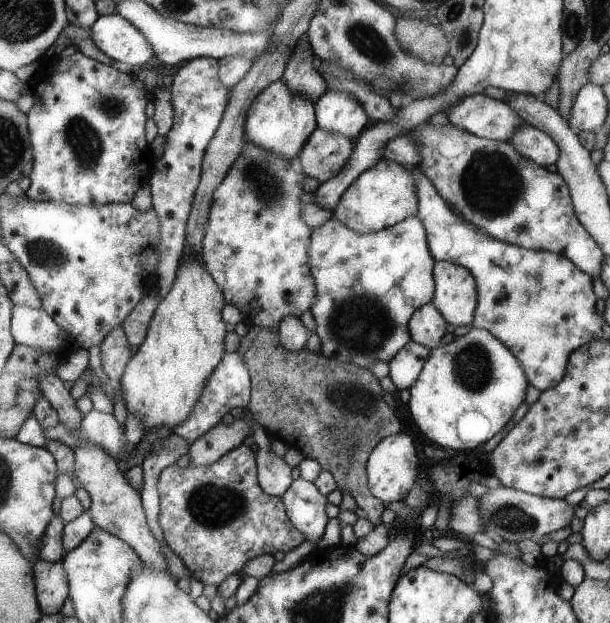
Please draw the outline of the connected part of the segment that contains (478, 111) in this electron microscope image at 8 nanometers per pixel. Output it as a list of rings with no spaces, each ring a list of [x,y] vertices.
[[[482,92],[462,98],[455,106],[446,106],[443,109],[448,123],[458,129],[466,130],[476,134],[479,138],[486,138],[494,141],[507,141],[522,123],[521,119],[514,113],[506,101],[489,98]]]

